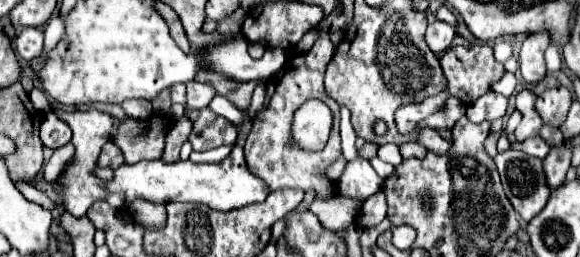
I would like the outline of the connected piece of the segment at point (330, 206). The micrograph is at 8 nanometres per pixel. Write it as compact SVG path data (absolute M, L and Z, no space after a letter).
M333 196L329 200L315 200L311 204L311 212L321 220L321 224L325 224L325 228L333 232L351 226L359 214L359 208L361 202L343 196Z

